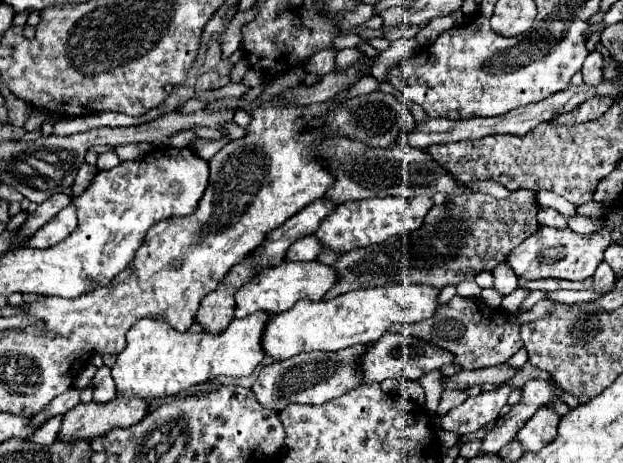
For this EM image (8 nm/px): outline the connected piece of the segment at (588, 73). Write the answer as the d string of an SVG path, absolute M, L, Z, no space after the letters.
M597 50L587 56L587 60L583 64L583 70L581 70L585 84L589 84L589 86L601 84L601 80L603 80L601 78L601 64L603 64L603 56Z

